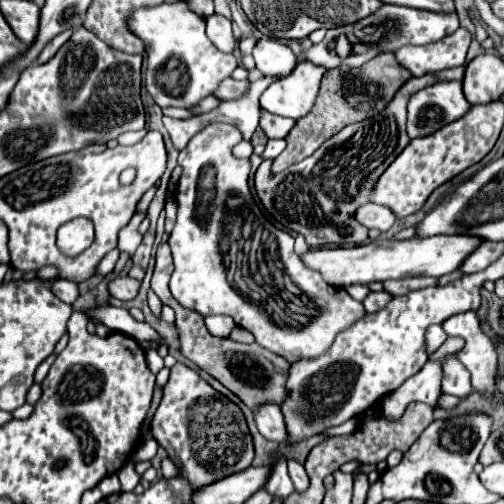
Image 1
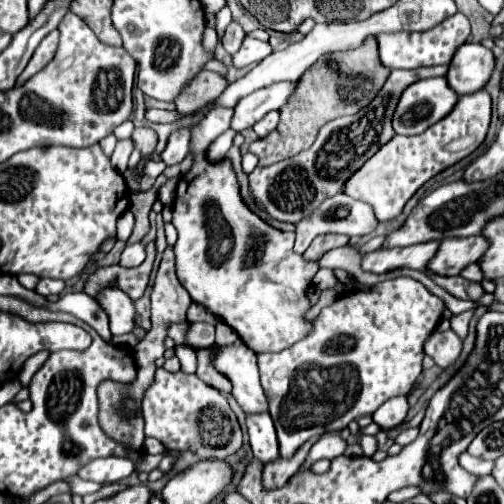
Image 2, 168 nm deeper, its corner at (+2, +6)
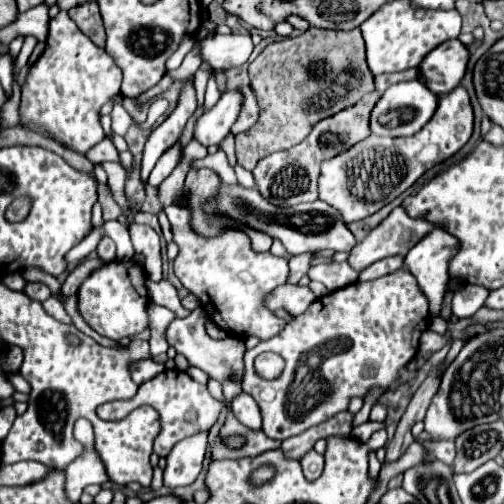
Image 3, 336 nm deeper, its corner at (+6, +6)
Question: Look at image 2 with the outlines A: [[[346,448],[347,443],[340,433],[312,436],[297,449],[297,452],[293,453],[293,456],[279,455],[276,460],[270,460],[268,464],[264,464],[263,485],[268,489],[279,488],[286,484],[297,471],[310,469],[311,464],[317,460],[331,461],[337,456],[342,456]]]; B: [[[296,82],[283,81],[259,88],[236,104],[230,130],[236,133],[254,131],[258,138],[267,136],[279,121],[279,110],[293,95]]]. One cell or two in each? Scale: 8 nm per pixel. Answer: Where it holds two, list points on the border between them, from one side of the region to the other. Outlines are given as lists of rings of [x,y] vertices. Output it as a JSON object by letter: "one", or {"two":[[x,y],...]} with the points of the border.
{"A":{"two":[[322,435],[310,448],[300,470]]},"B":{"two":[[277,111],[272,110],[265,113],[251,127],[251,130]]}}

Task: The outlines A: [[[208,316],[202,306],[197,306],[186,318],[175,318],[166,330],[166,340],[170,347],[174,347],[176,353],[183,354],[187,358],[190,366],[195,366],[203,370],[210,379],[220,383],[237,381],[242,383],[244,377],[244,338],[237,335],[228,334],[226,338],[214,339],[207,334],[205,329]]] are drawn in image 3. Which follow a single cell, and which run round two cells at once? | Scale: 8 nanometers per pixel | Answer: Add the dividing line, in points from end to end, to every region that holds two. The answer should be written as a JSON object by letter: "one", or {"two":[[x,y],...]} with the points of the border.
{"A":"one"}

